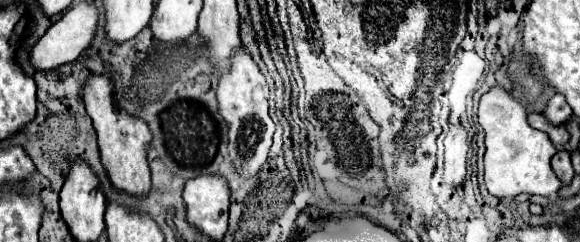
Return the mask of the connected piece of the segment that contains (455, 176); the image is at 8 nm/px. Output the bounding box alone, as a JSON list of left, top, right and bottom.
[442,123,468,187]

